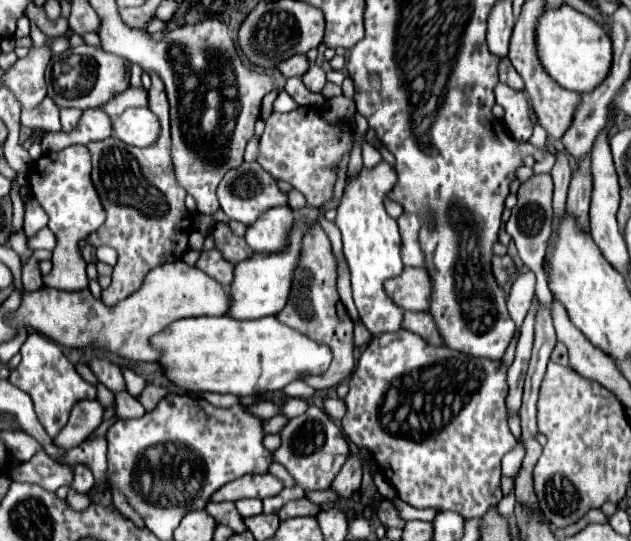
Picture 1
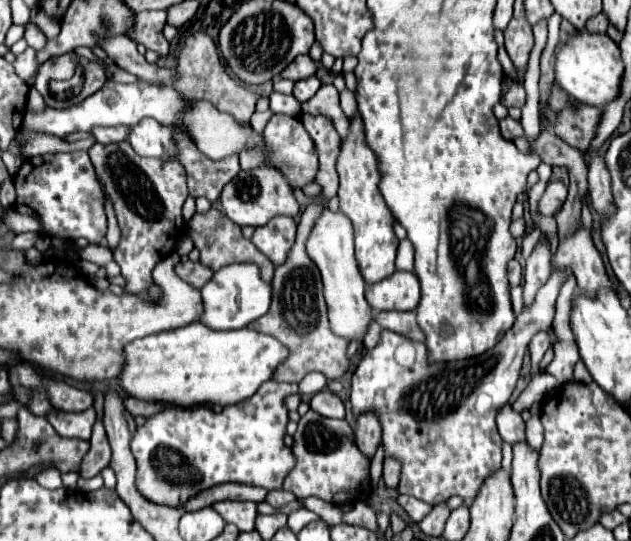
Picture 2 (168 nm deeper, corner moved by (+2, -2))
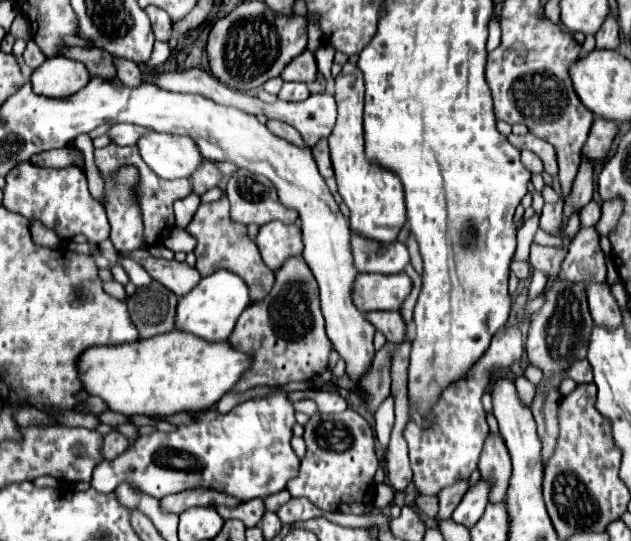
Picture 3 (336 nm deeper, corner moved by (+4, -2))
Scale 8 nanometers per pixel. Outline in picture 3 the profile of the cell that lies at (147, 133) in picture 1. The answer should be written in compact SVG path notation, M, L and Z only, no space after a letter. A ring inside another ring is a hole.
M148 132L138 140L140 156L164 180L190 178L204 160L196 142L188 136Z

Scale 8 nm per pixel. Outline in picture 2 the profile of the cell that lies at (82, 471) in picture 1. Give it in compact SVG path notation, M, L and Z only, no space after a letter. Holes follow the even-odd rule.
M96 420L94 430L92 430L92 438L90 438L90 450L88 450L88 454L84 456L84 460L80 464L80 476L82 478L94 478L108 464L110 464L108 438L106 438L106 432L104 432L102 422Z

